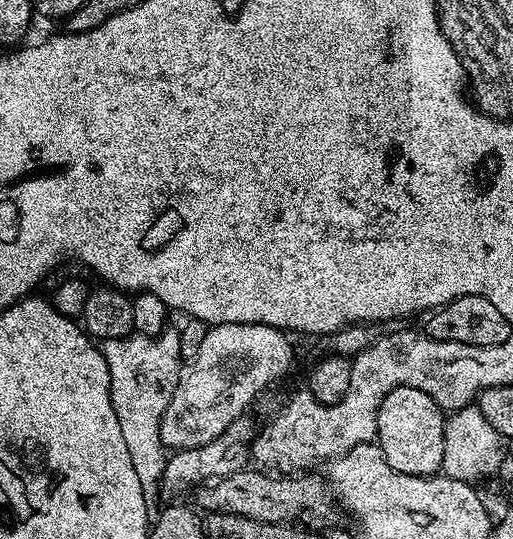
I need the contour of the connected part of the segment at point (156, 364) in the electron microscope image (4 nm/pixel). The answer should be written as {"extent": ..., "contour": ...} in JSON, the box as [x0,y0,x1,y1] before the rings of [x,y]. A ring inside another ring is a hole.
{"extent":[100,330,184,502],"contour":[[[165,330],[158,336],[131,334],[124,338],[104,340],[101,341],[100,347],[104,362],[108,362],[109,396],[112,398],[112,410],[116,410],[116,422],[120,422],[120,431],[128,446],[128,454],[132,458],[132,467],[136,469],[136,475],[140,477],[140,490],[144,490],[144,498],[147,502],[154,502],[154,499],[160,496],[162,475],[168,455],[168,449],[162,443],[158,430],[160,422],[166,416],[168,402],[172,402],[174,397],[174,391],[178,385],[178,375],[181,374],[184,367],[184,361],[180,354],[180,338],[177,331]]]}

